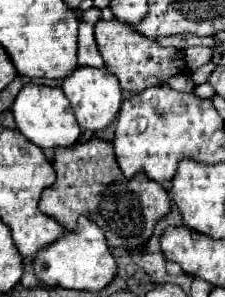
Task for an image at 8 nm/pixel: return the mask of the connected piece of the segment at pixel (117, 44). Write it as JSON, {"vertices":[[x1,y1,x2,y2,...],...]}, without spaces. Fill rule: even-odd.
{"vertices":[[118,20,96,22,96,42,98,42,98,50,104,58,106,68,114,76,118,76,122,90,132,92,132,94,138,94,138,92,158,86,158,84,166,84,172,76,188,72,182,50,162,48,158,42,152,42,152,40,136,34,136,30,132,26,118,22]]}

